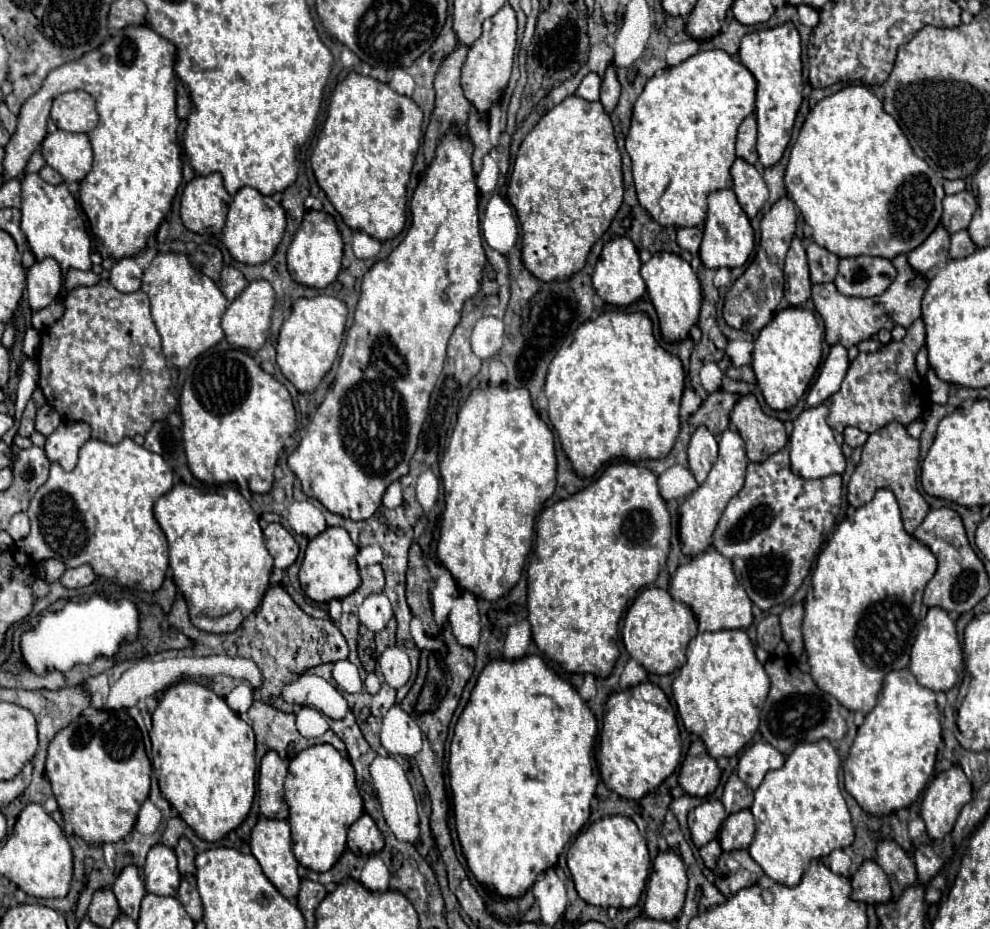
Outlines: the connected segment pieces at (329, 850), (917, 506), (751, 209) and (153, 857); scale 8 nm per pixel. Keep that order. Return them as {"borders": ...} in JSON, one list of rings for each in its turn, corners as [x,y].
{"borders":[[[[330,744],[310,746],[290,762],[284,796],[290,808],[288,822],[292,828],[292,850],[296,860],[314,872],[328,872],[346,850],[346,832],[350,824],[364,814],[352,764]]],[[[890,422],[882,430],[876,430],[874,434],[868,436],[864,450],[862,450],[862,460],[856,466],[850,482],[848,482],[848,504],[852,508],[860,508],[870,498],[878,488],[888,488],[894,492],[900,512],[902,512],[902,522],[904,530],[912,534],[928,514],[930,506],[926,500],[920,496],[916,490],[916,468],[918,468],[918,458],[920,458],[920,444],[912,436],[908,436],[906,428],[900,422]]],[[[736,158],[732,168],[732,178],[734,178],[734,194],[738,196],[740,206],[748,214],[748,218],[754,218],[762,204],[768,200],[768,188],[762,180],[762,174],[758,172],[756,166],[748,164],[742,158]]],[[[164,844],[150,848],[144,866],[146,890],[156,896],[176,896],[180,886],[180,872],[176,866],[176,854]]]]}

